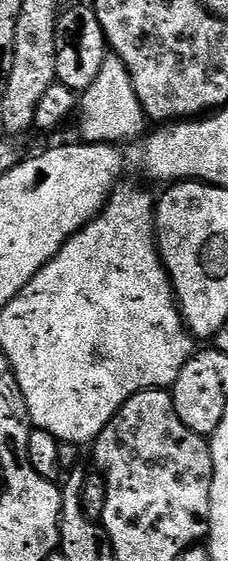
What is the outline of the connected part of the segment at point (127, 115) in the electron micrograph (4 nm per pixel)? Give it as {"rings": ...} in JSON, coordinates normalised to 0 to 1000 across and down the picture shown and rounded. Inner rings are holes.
{"rings":[[[482,98],[430,127],[430,141],[364,160],[342,180],[342,216],[351,237],[386,255],[579,255],[636,235],[640,210],[632,193],[588,162],[570,127],[535,103]],[[632,230],[632,232],[627,232]]]}

